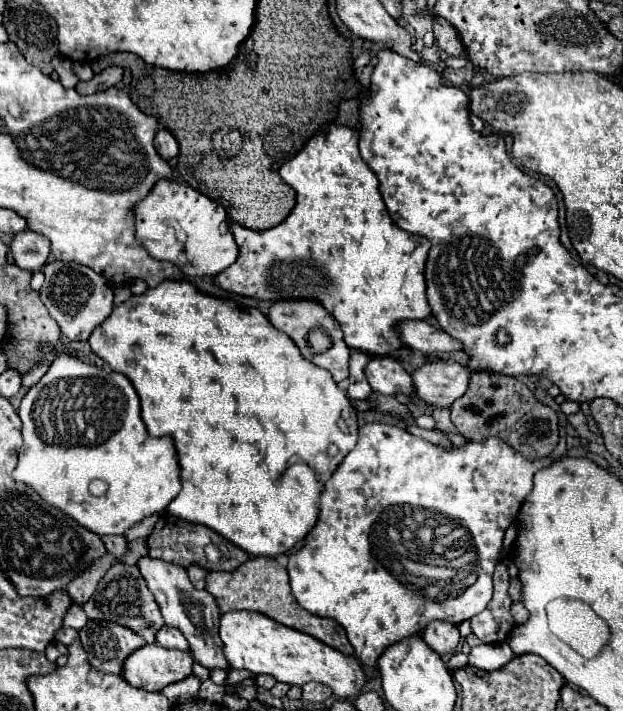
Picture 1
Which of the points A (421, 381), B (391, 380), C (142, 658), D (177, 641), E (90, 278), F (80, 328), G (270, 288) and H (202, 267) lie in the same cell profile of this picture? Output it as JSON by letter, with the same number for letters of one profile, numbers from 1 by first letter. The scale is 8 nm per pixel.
{"A":1,"B":2,"C":3,"D":4,"E":5,"F":5,"G":6,"H":7}

